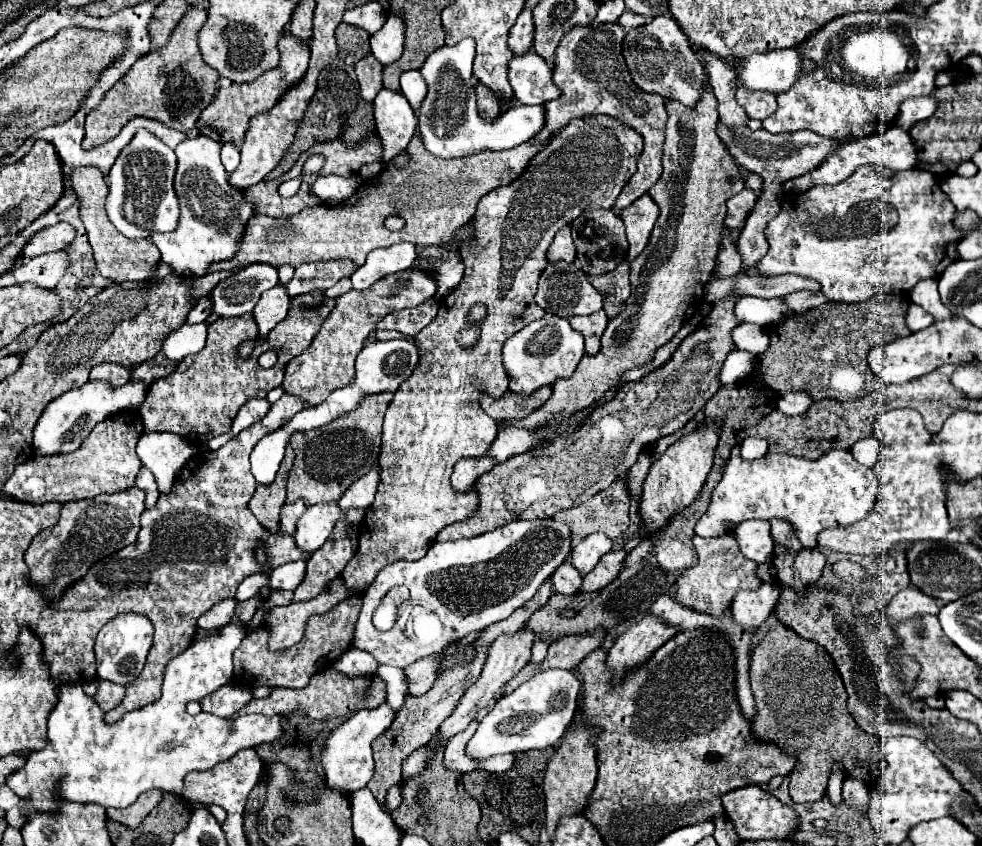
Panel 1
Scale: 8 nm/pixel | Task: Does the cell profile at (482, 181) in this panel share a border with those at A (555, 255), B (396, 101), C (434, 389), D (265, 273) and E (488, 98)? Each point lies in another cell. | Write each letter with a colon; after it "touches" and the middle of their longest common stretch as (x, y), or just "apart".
A: apart
B: touches (410, 141)
C: touches (507, 184)
D: touches (252, 263)
E: apart

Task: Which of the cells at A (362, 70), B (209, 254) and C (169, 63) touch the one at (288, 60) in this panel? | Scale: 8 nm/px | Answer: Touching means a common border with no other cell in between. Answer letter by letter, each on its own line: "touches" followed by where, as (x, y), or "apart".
A: apart
B: touches (211, 139)
C: touches (206, 107)

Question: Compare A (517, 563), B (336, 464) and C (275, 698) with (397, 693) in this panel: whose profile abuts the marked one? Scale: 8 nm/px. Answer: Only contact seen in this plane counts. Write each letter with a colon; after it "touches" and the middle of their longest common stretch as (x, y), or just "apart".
A: touches (391, 665)
B: apart
C: touches (385, 685)

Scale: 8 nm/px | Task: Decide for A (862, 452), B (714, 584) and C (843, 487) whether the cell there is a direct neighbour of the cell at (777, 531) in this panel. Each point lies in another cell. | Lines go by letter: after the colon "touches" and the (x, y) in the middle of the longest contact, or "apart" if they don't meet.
A: apart
B: apart
C: touches (791, 527)

